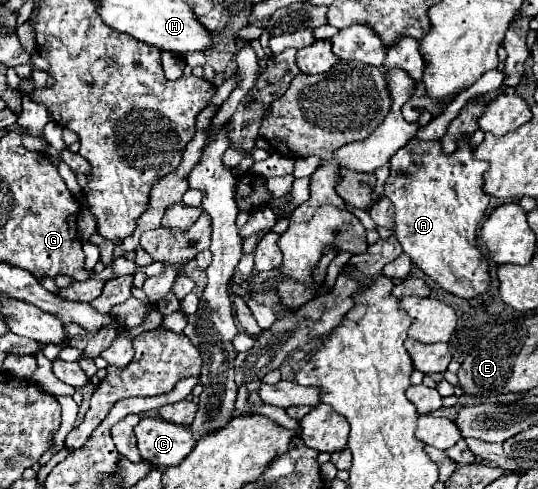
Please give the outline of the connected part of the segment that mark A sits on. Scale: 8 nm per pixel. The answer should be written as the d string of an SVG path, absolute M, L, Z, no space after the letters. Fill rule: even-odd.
M412 139L408 145L392 155L392 173L384 185L384 195L396 209L394 233L404 253L408 253L412 261L448 293L462 299L474 299L490 289L488 261L476 245L476 233L490 203L490 197L482 191L482 175L488 169L488 163L476 161L472 157L472 147L464 139L458 145L458 151L454 151L452 155L444 155L438 141Z

